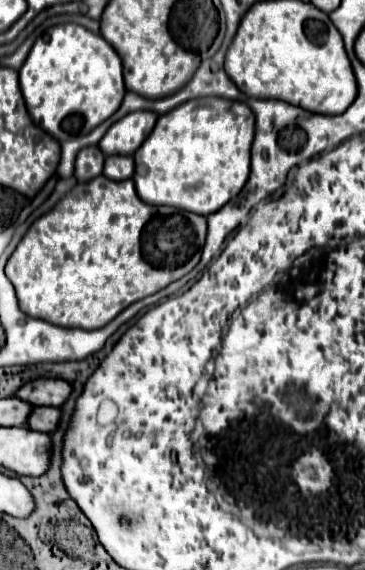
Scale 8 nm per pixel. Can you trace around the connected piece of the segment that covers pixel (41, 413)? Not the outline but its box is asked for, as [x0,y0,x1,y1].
[27,406,59,434]

